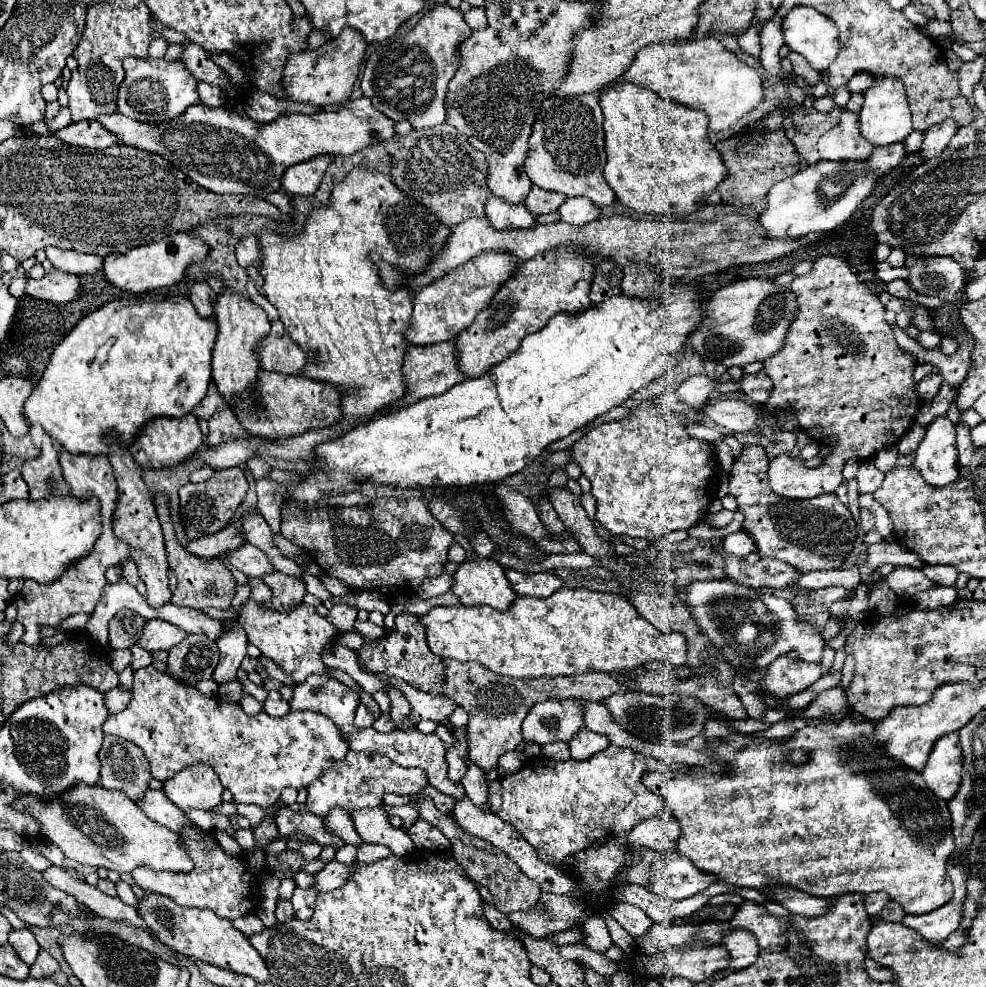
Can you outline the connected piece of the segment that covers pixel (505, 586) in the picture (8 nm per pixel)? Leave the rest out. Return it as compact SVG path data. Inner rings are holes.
M477 556L473 562L463 562L453 576L455 576L455 584L453 584L451 590L459 596L459 600L465 606L487 604L495 610L507 610L513 604L513 600L517 598L517 594L513 592L511 584L509 584L509 580L505 578L503 566L495 560L491 560L491 558L479 558Z

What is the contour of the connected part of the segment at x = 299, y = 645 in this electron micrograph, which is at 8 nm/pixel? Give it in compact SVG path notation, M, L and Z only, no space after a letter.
M251 600L243 606L239 620L251 644L257 646L263 652L263 656L275 660L277 666L281 666L287 674L293 676L295 682L303 682L311 674L333 676L323 666L321 652L323 648L333 646L333 642L337 640L337 632L335 632L335 626L327 618L321 618L313 606L299 604L291 612L277 612L277 610L265 610L261 602Z

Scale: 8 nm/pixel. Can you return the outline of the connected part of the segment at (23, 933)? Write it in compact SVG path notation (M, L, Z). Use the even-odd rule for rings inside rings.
M23 928L23 930L13 930L9 934L9 944L13 946L13 950L19 954L19 958L31 966L39 954L39 944L33 936L33 932L29 928Z

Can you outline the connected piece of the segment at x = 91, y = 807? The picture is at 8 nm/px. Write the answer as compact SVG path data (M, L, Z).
M77 784L55 800L41 802L33 796L23 796L23 800L17 804L21 804L21 808L29 808L35 814L47 840L57 844L67 858L83 866L103 866L119 874L131 874L139 866L151 868L155 872L191 872L195 868L193 860L183 848L183 842L179 840L179 834L143 816L143 810L119 790Z

